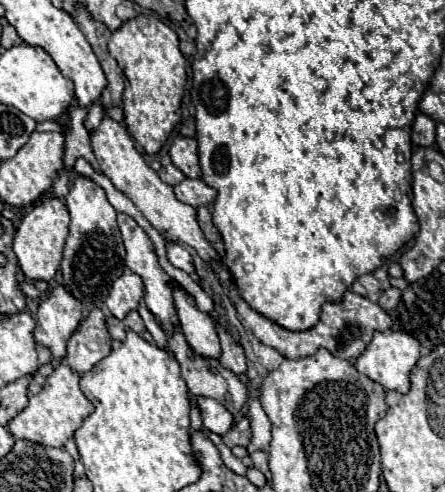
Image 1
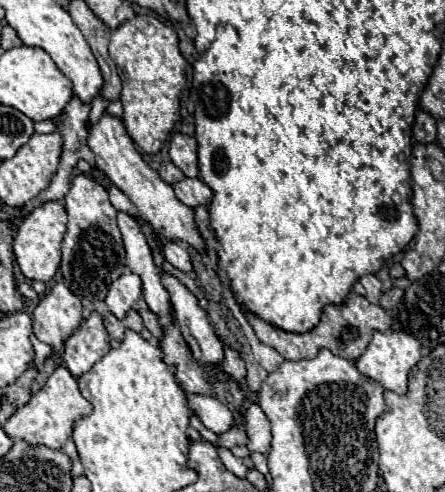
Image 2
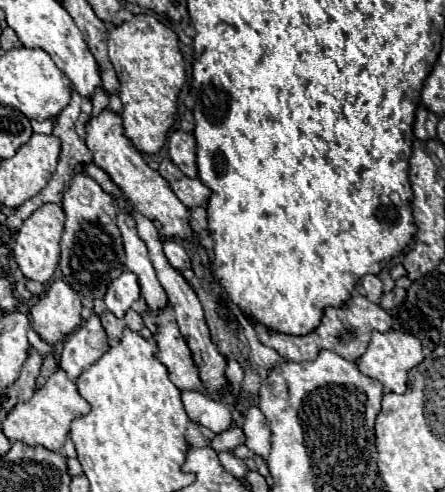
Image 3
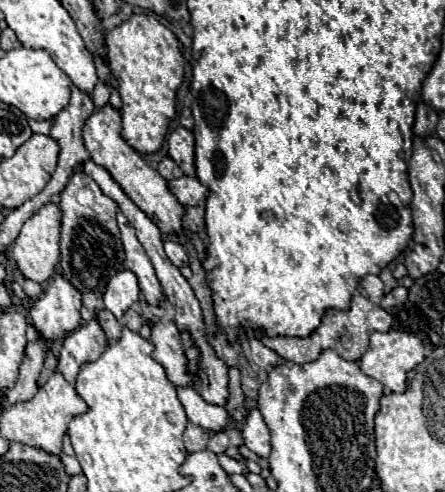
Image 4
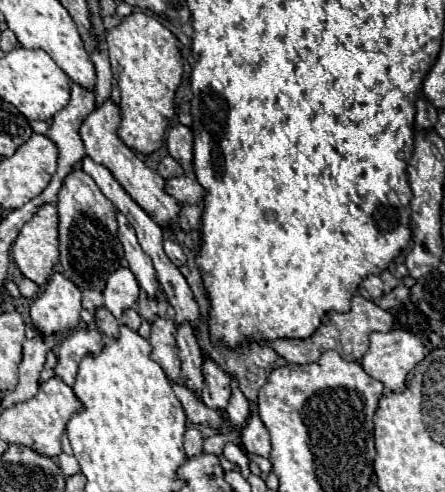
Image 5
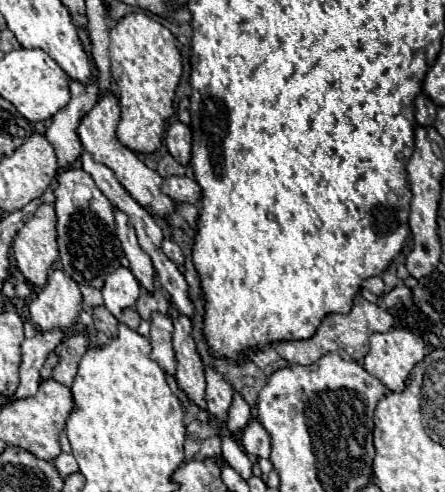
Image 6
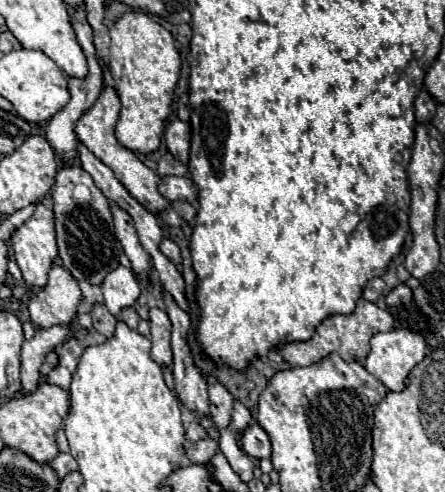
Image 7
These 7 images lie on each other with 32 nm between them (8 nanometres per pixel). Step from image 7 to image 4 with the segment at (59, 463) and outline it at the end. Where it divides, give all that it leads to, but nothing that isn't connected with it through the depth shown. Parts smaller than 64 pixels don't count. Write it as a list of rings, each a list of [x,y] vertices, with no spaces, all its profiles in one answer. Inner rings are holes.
[[[60,454],[60,460],[62,460],[64,470],[66,470],[66,474],[68,474],[68,476],[74,476],[74,474],[80,474],[80,472],[82,472],[82,468],[80,468],[80,464],[78,464],[78,460],[76,460],[74,456]]]

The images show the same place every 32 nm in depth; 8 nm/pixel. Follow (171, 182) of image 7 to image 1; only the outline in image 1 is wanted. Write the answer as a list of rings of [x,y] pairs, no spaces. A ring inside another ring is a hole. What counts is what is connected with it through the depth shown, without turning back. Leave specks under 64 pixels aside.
[[[186,178],[186,180],[182,180],[180,184],[174,186],[174,194],[176,194],[176,198],[180,202],[190,204],[194,208],[210,206],[214,202],[214,198],[216,198],[216,192],[206,182],[202,182],[200,178],[196,178],[196,180]]]

